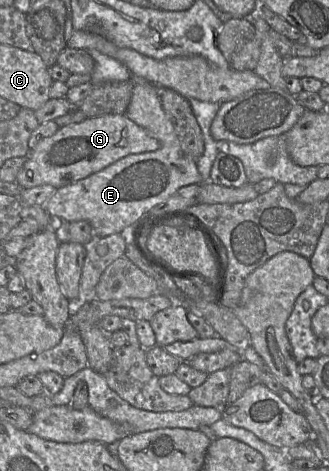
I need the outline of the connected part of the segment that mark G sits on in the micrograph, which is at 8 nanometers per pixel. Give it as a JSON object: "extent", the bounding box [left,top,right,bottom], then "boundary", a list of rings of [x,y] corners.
{"extent":[16,114,160,189],"boundary":[[[125,114],[87,117],[82,122],[60,127],[54,135],[30,150],[16,182],[22,189],[40,185],[58,189],[84,179],[127,155],[156,151],[160,146],[159,140]]]}

